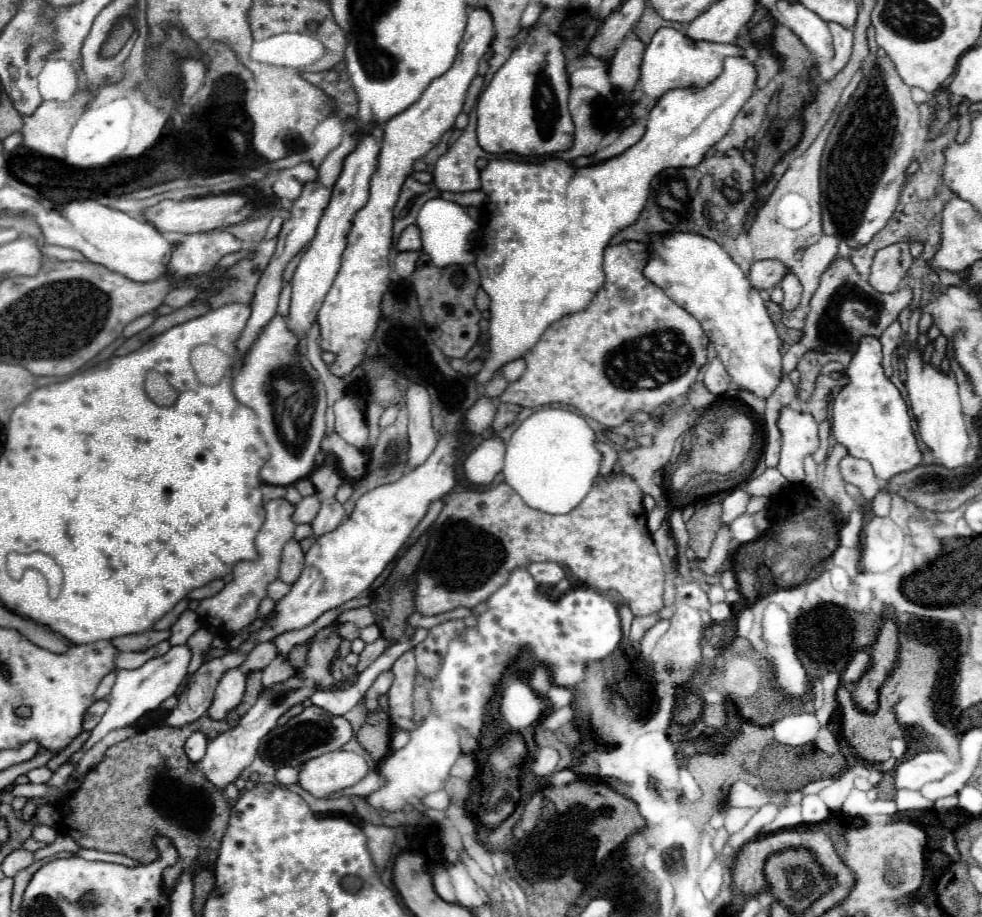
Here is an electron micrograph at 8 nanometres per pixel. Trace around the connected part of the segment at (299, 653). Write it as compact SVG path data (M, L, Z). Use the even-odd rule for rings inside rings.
M307 643L297 645L297 647L287 655L287 659L289 659L289 663L291 663L295 669L303 669L303 667L305 667L305 655L307 655Z

